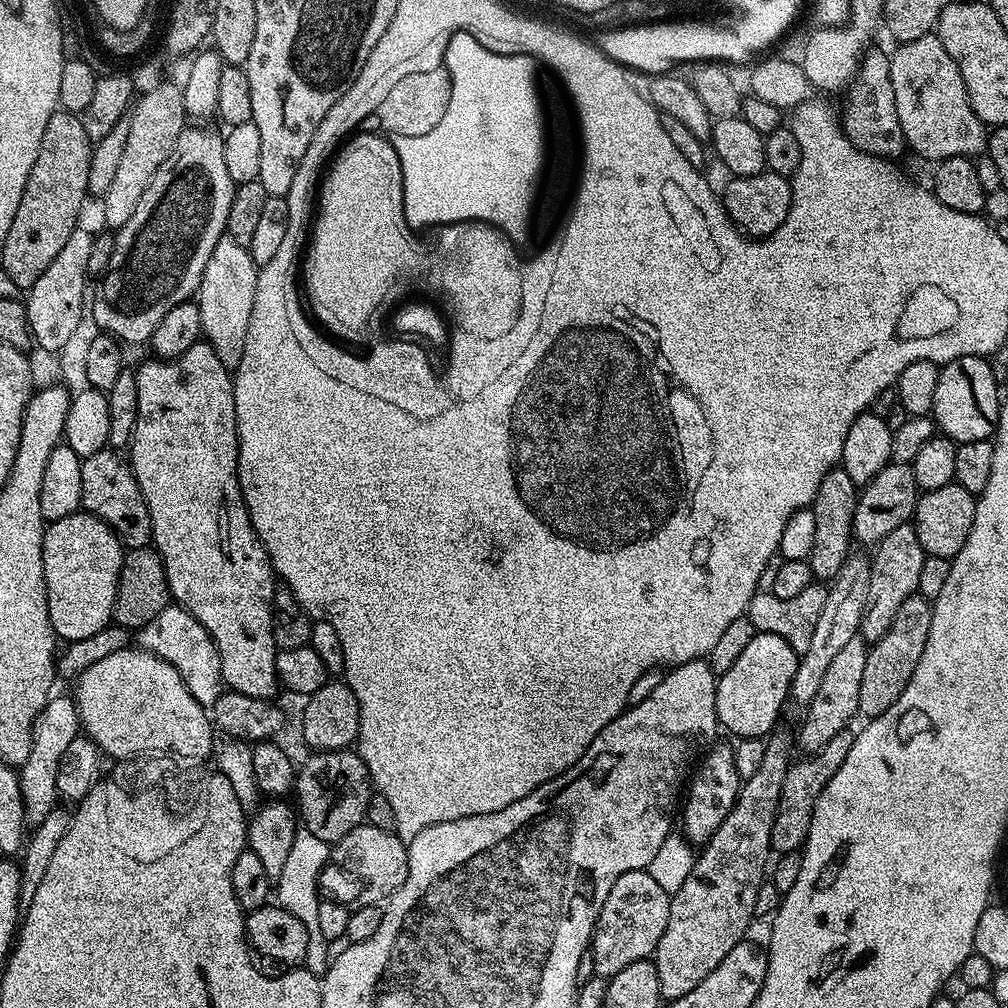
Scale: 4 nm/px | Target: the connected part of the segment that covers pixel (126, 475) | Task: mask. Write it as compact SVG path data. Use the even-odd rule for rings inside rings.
M107 447L98 454L83 457L80 502L83 511L105 520L113 528L125 549L146 548L152 544L150 510L146 506L146 498L142 498L142 490L134 478L131 463L120 456L123 455L119 451Z

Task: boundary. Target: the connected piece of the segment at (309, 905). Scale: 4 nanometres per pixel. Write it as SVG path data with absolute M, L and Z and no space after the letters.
M305 828L297 829L294 842L290 846L289 857L282 868L282 874L276 881L276 899L279 907L294 914L306 928L308 944L304 967L308 972L321 977L328 970L330 952L328 956L328 941L324 939L318 925L318 906L320 905L319 880L320 874L329 863L330 846L324 840L316 838Z

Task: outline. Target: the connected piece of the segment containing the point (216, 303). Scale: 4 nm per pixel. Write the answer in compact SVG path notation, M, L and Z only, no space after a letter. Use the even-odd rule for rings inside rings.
M225 236L214 246L214 251L206 262L202 282L197 288L196 303L202 317L203 337L218 354L219 360L230 370L234 370L240 364L242 351L245 350L257 271L249 249Z

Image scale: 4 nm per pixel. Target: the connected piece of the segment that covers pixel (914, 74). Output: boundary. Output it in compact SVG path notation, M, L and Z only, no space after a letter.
M934 34L914 38L914 42L906 42L897 47L897 52L891 53L890 78L894 86L894 102L898 106L898 122L902 126L904 143L909 149L913 148L924 160L939 162L949 160L955 156L966 156L976 158L983 153L988 146L989 129L974 114L974 110L968 101L966 86L962 82L962 74L946 54L946 46Z

